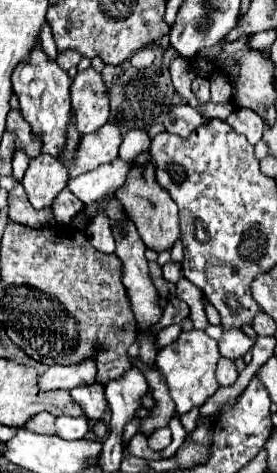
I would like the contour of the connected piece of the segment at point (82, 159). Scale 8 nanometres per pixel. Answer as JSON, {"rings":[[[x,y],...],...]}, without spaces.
{"rings":[[[113,123],[101,127],[101,131],[83,135],[79,147],[75,149],[71,159],[63,159],[65,167],[69,169],[69,179],[75,179],[87,171],[97,169],[103,163],[111,163],[119,155],[121,133]]]}

